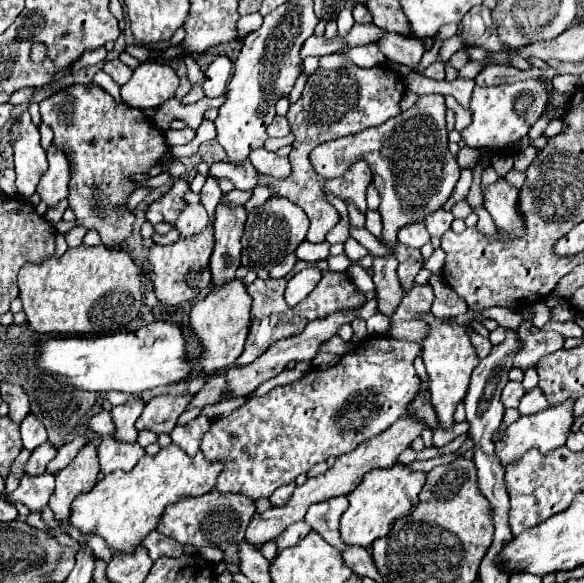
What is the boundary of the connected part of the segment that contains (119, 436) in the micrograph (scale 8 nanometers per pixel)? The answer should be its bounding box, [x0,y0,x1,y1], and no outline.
[111,401,145,443]

